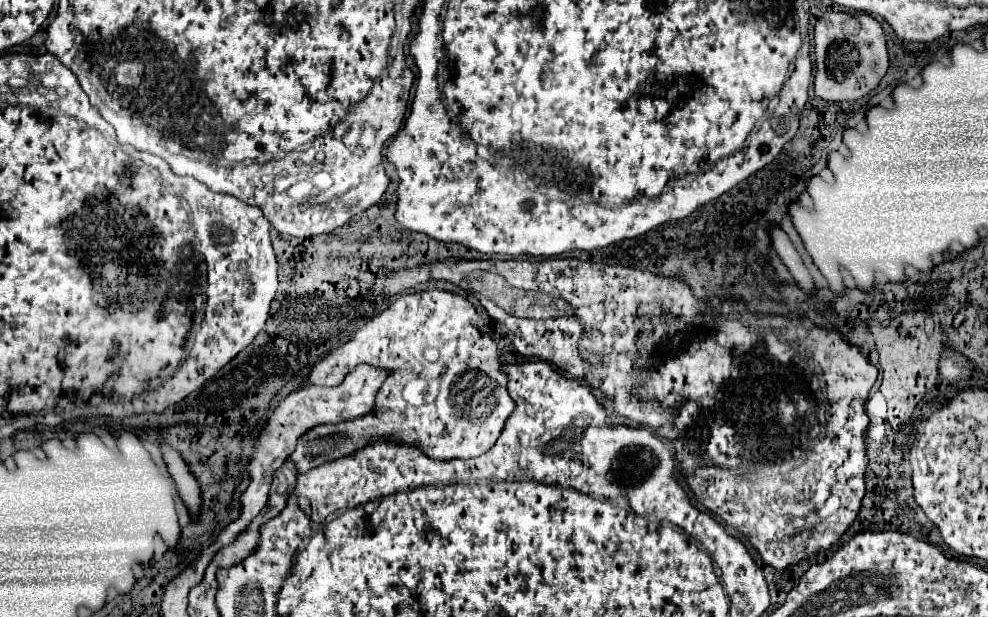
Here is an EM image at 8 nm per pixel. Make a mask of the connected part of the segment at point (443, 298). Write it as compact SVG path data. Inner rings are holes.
M426 290L422 294L406 294L368 320L352 340L320 360L304 378L306 386L338 386L358 364L386 368L388 376L376 394L372 414L342 422L338 424L340 430L334 430L332 424L320 424L304 432L296 442L294 454L288 458L294 470L306 472L328 460L348 456L368 440L388 434L400 442L420 444L434 460L476 458L492 448L506 418L514 410L514 402L508 396L498 346L492 336L480 332L474 324L476 314L476 308L454 292ZM424 348L436 348L440 358L428 362L420 356ZM414 378L440 380L440 392L432 404L410 406L402 398L402 388Z

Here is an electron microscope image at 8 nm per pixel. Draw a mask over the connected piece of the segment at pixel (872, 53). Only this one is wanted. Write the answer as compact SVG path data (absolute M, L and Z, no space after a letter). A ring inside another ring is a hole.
M826 12L814 24L816 76L814 92L822 100L860 100L870 94L888 70L888 50L882 26L866 12Z

